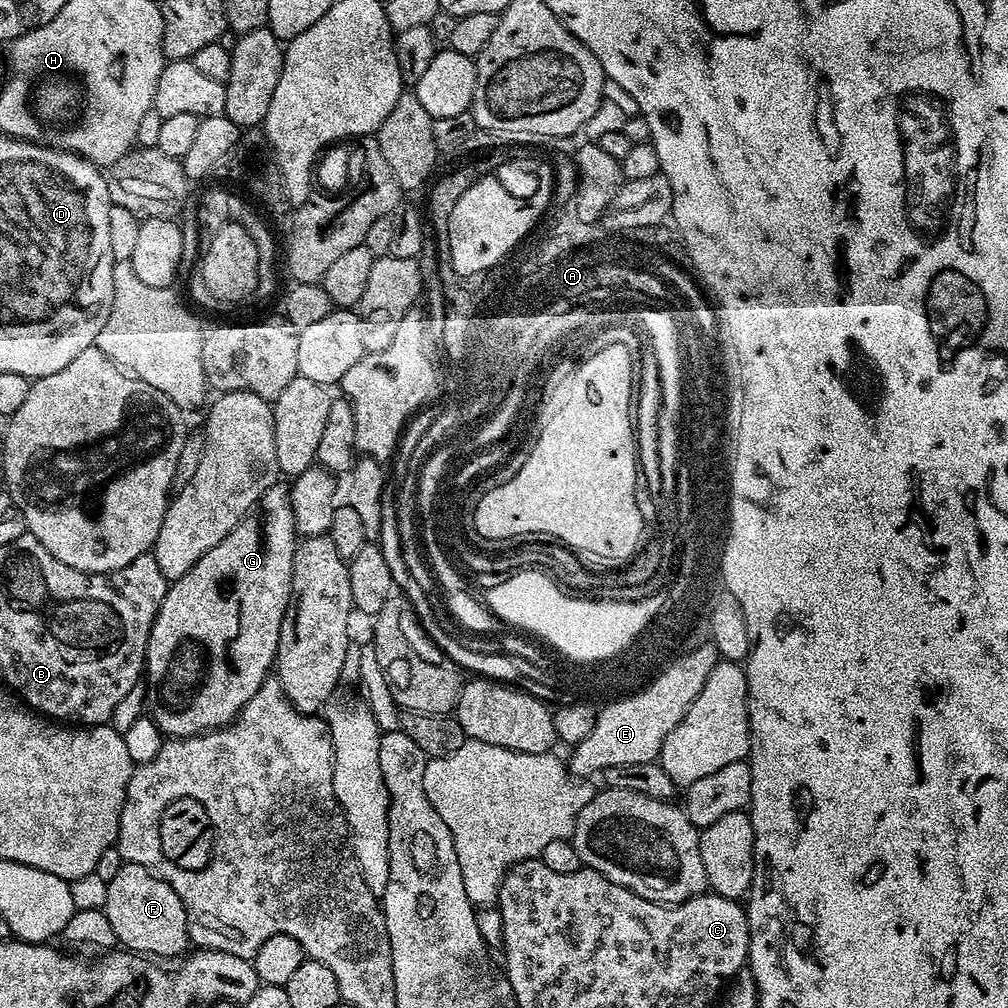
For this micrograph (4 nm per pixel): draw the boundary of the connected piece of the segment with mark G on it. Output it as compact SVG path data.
M282 482L272 484L266 494L262 496L252 512L244 517L214 550L206 550L202 558L198 558L196 565L182 578L171 581L168 586L168 593L154 618L154 626L150 630L148 645L144 651L144 671L146 684L148 680L148 708L147 715L168 738L183 738L186 736L197 736L200 732L211 732L213 728L222 728L225 724L231 724L236 719L237 714L258 694L258 690L269 679L276 662L276 652L279 644L279 630L282 628L283 616L286 614L288 599L291 596L291 568L294 562L294 554L298 543L298 533L296 530L296 519L293 514L291 491L289 487Z

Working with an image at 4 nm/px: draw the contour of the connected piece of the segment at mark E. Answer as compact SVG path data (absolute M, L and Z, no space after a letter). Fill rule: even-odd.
M705 642L690 650L686 659L672 667L668 673L657 680L657 688L652 688L634 702L625 702L619 706L605 703L597 711L594 730L582 738L582 742L571 749L570 771L573 776L592 778L592 775L610 766L631 766L633 762L656 760L662 750L662 742L686 718L686 710L698 698L710 670L714 670L718 654L711 642Z

